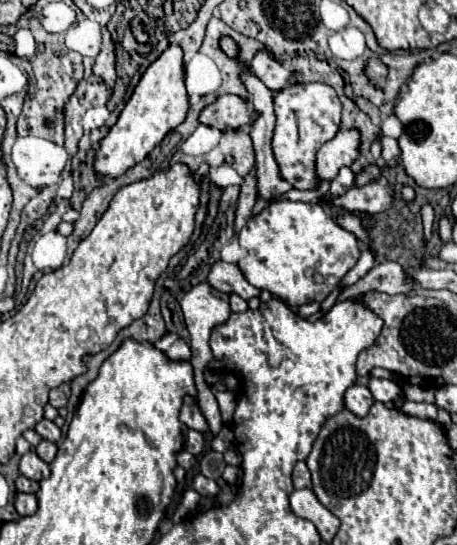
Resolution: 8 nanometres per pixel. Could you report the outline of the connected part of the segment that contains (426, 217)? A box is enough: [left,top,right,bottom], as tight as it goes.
[420,204,435,244]

